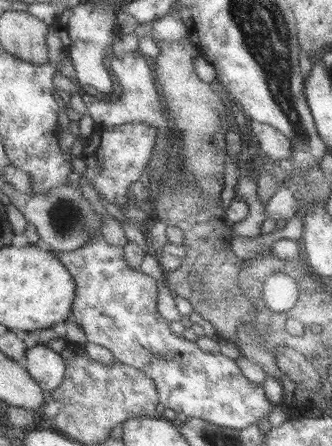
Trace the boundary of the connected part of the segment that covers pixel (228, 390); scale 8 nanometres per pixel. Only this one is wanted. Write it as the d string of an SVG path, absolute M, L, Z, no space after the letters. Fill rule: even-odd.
M100 234L95 235L95 238L85 246L72 251L53 250L53 248L51 251L55 251L75 279L78 289L72 312L77 324L85 331L91 342L111 349L116 361L144 371L153 378L160 394L160 403L165 408L183 413L187 417L205 419L206 422L217 426L243 430L259 423L258 420L267 417L275 407L269 401L264 384L251 382L247 376L243 376L235 360L227 358L225 354L203 352L195 342L171 332L169 319L160 313L158 306L160 297L158 278L154 274L133 270L125 258L126 252L123 247L109 244L105 236Z

